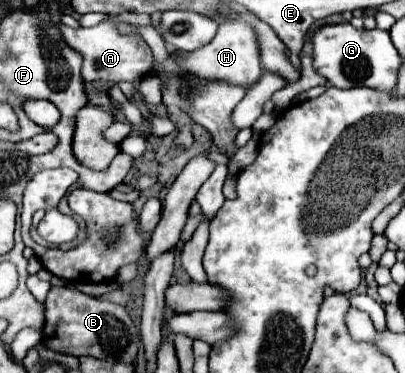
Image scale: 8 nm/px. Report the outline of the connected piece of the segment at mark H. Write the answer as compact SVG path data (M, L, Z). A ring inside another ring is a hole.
M224 18L220 20L214 40L196 52L184 54L180 68L196 78L226 78L226 82L250 86L252 82L258 82L260 76L264 74L256 30L244 20L234 22L230 18Z

